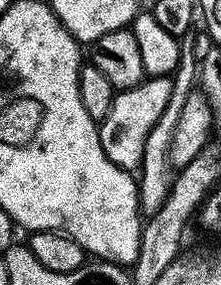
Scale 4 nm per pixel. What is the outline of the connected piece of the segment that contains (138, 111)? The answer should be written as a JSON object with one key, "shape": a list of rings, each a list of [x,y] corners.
{"shape":[[[152,78],[144,82],[142,86],[116,93],[113,112],[99,126],[105,156],[109,156],[113,164],[117,164],[122,170],[128,172],[138,171],[142,167],[147,137],[151,135],[166,112],[172,96],[171,78]]]}

